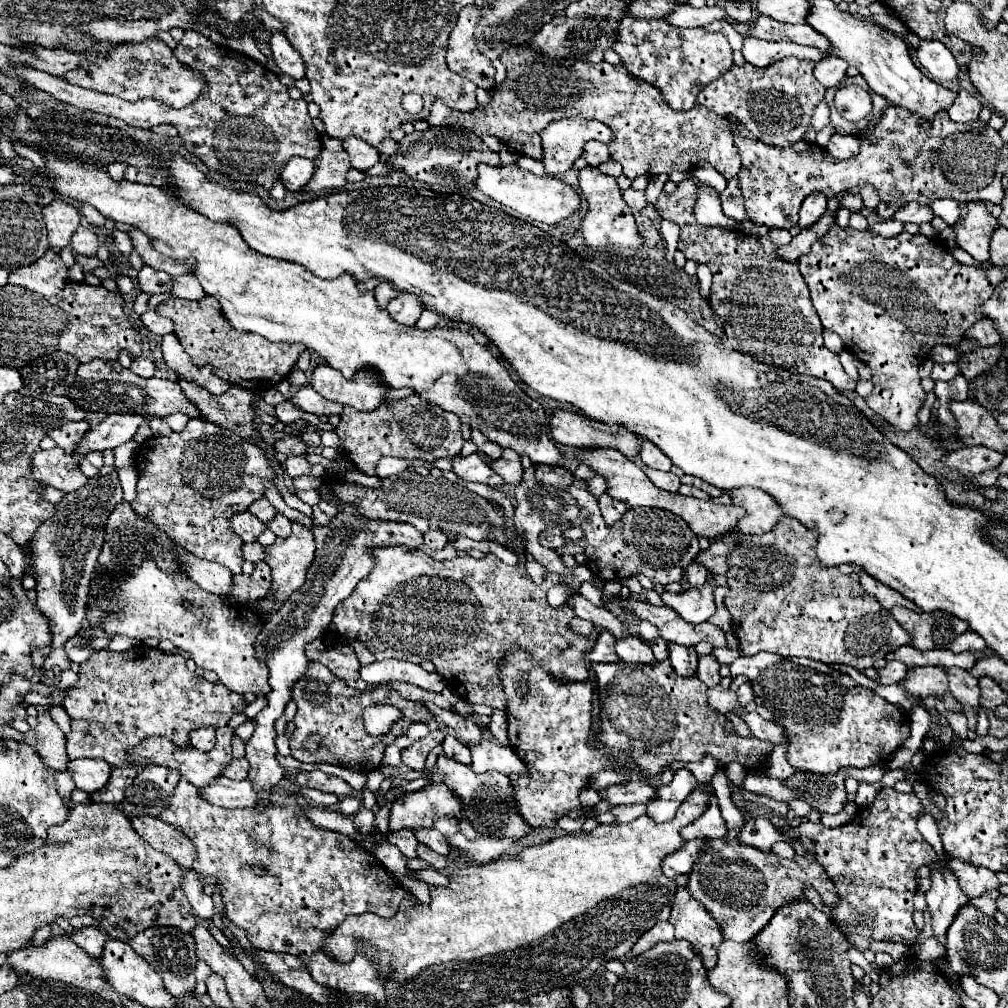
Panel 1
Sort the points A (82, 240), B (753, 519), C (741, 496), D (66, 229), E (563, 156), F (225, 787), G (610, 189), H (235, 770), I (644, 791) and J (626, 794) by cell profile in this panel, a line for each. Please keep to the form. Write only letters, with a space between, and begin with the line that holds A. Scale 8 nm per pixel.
A
B C
D
E
F
G
H
I J

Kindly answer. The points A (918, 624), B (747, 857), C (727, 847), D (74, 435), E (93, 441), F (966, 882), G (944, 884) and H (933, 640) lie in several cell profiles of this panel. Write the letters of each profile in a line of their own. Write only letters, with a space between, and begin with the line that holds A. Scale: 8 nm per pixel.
A H
B C
D
E
F
G

